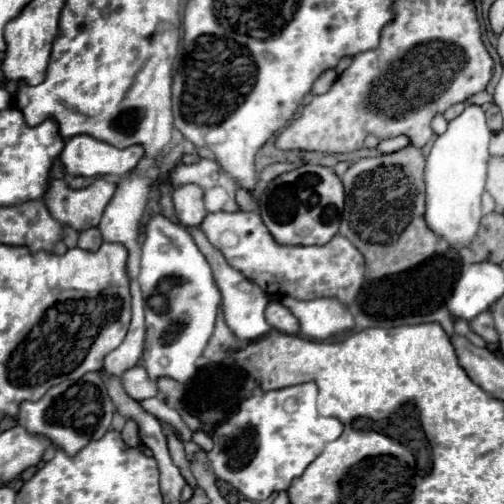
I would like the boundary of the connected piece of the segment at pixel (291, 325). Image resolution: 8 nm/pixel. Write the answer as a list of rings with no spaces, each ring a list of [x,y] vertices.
[[[271,301],[267,305],[267,323],[281,333],[299,333],[299,319],[279,301]]]

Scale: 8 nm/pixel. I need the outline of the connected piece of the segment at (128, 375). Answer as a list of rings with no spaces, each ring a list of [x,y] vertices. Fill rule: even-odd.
[[[137,365],[137,367],[129,369],[129,371],[125,371],[125,373],[121,375],[121,383],[123,383],[127,395],[131,395],[133,399],[139,399],[139,401],[159,395],[157,385],[151,383],[147,371],[145,371],[141,365]]]

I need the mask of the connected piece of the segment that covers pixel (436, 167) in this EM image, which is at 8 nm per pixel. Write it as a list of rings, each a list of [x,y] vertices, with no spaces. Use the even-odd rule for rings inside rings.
[[[467,105],[465,111],[449,121],[449,127],[433,143],[427,157],[425,183],[427,183],[427,211],[425,221],[431,231],[451,243],[451,247],[469,245],[477,233],[481,213],[481,193],[485,191],[487,161],[489,161],[489,139],[491,131],[485,123],[485,113],[477,105]]]

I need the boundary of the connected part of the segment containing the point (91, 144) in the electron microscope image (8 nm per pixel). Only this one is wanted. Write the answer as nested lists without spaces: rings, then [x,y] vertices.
[[[77,135],[67,139],[65,149],[61,151],[61,163],[65,171],[81,177],[105,177],[117,175],[123,177],[139,165],[145,157],[143,145],[131,145],[117,149],[109,143],[97,141],[89,135]]]

